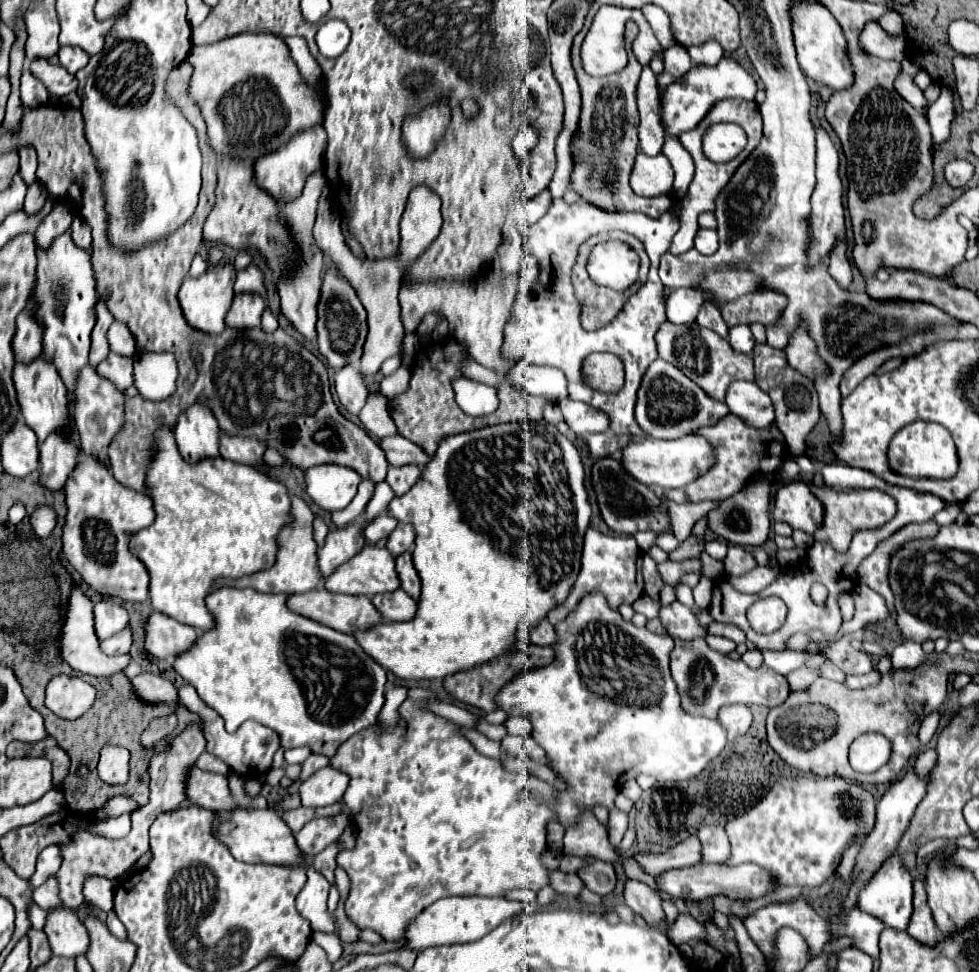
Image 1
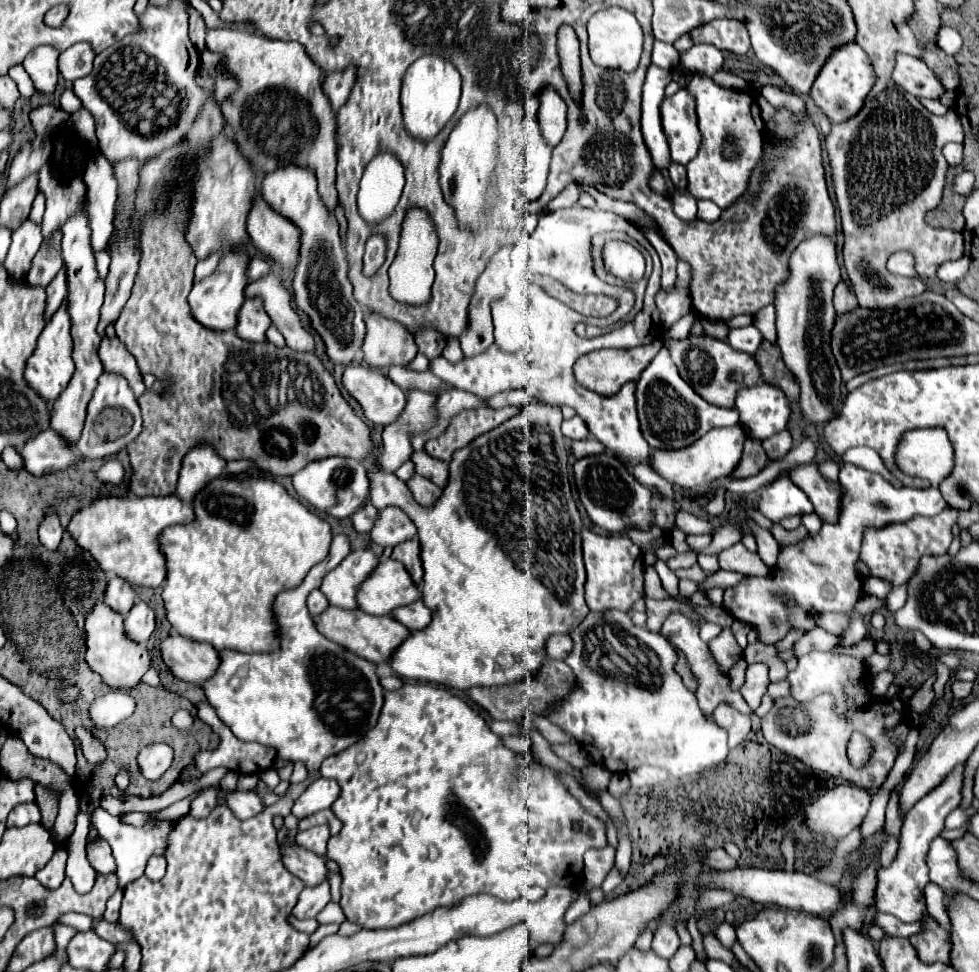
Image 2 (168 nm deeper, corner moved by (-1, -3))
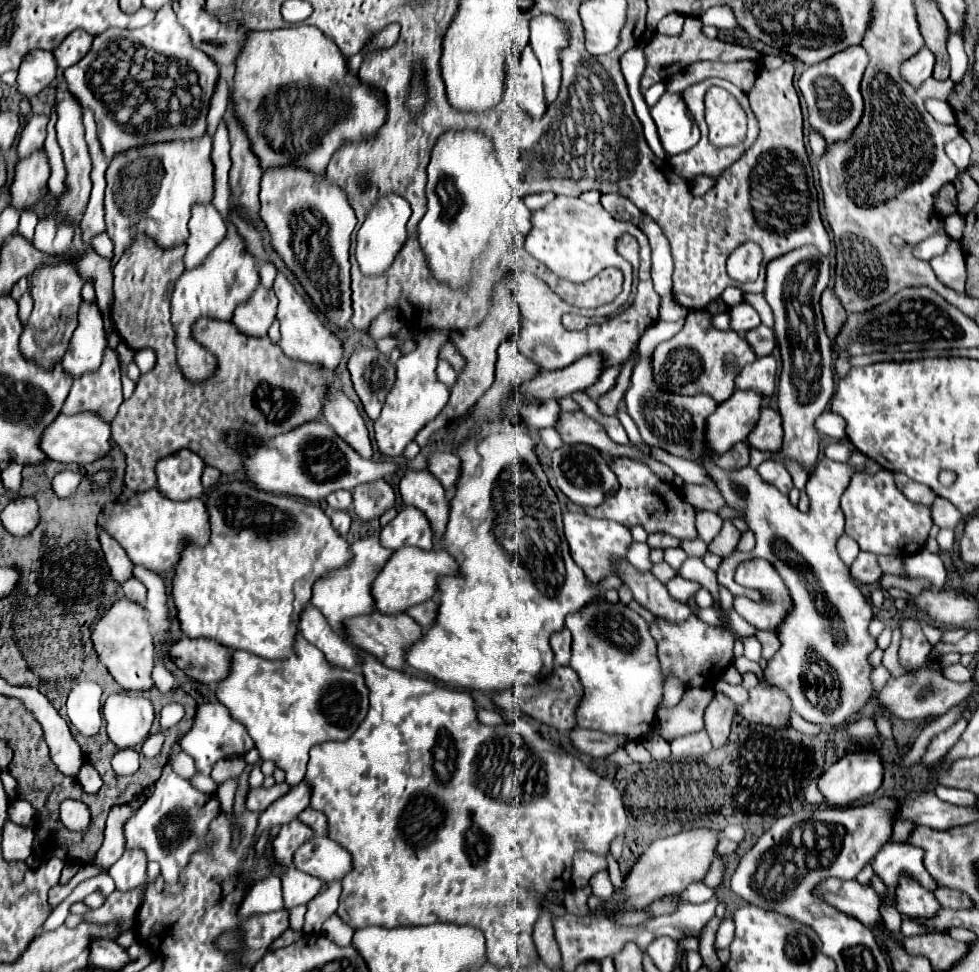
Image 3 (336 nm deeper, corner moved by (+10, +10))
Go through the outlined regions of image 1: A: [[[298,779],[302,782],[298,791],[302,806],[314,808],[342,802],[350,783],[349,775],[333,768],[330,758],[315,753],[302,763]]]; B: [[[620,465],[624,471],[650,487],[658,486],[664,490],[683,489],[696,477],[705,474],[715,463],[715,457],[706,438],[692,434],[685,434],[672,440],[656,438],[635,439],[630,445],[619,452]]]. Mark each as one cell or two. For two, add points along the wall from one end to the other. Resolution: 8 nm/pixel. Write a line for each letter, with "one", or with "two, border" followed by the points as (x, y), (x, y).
A: two, border (330, 764), (319, 768), (301, 781)
B: one

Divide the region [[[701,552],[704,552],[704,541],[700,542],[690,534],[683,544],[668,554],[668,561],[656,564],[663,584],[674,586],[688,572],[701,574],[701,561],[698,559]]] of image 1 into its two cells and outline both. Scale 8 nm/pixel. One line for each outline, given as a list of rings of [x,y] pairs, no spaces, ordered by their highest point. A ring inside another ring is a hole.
[[[690,534],[683,544],[680,544],[677,549],[668,554],[668,560],[678,562],[690,558],[699,558],[701,552],[704,552],[704,541],[700,542],[693,534]]]
[[[690,558],[675,562],[673,560],[656,564],[657,571],[664,585],[674,586],[680,583],[681,577],[688,572],[697,572],[701,574],[701,561],[698,558]]]

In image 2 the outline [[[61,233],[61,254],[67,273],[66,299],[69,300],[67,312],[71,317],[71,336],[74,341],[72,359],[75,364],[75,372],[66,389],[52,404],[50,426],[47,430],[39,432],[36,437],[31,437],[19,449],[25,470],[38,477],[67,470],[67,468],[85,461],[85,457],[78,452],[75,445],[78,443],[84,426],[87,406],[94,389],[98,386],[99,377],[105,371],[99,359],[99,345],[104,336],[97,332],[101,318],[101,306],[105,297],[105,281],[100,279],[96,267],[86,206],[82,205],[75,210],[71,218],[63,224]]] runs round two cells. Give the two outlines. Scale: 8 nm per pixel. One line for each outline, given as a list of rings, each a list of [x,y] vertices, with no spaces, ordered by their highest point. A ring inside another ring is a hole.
[[[82,205],[75,210],[71,218],[63,224],[61,229],[61,254],[66,267],[69,300],[67,312],[71,317],[71,336],[74,341],[72,359],[75,372],[58,399],[53,402],[51,411],[50,429],[54,429],[63,439],[76,445],[81,435],[86,419],[87,406],[98,386],[99,377],[105,368],[99,359],[99,345],[103,335],[97,332],[101,318],[101,306],[105,297],[105,281],[102,281],[96,267],[95,250],[91,243],[91,228],[86,206]]]
[[[50,427],[21,445],[19,455],[22,455],[25,470],[38,477],[67,470],[85,461],[75,445]]]

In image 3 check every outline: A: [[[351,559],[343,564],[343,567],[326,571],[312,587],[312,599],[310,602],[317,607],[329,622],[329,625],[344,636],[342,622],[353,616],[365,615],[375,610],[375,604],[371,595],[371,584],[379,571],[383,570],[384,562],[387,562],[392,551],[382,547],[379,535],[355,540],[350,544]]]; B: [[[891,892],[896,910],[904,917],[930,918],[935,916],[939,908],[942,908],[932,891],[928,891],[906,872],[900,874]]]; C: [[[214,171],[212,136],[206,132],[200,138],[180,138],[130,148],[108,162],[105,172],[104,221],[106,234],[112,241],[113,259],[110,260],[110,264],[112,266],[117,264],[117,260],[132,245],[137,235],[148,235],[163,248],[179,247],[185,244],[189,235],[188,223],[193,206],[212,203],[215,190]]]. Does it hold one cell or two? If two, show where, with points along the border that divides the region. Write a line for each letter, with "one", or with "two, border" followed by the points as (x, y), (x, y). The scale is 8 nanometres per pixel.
A: one
B: one
C: one

